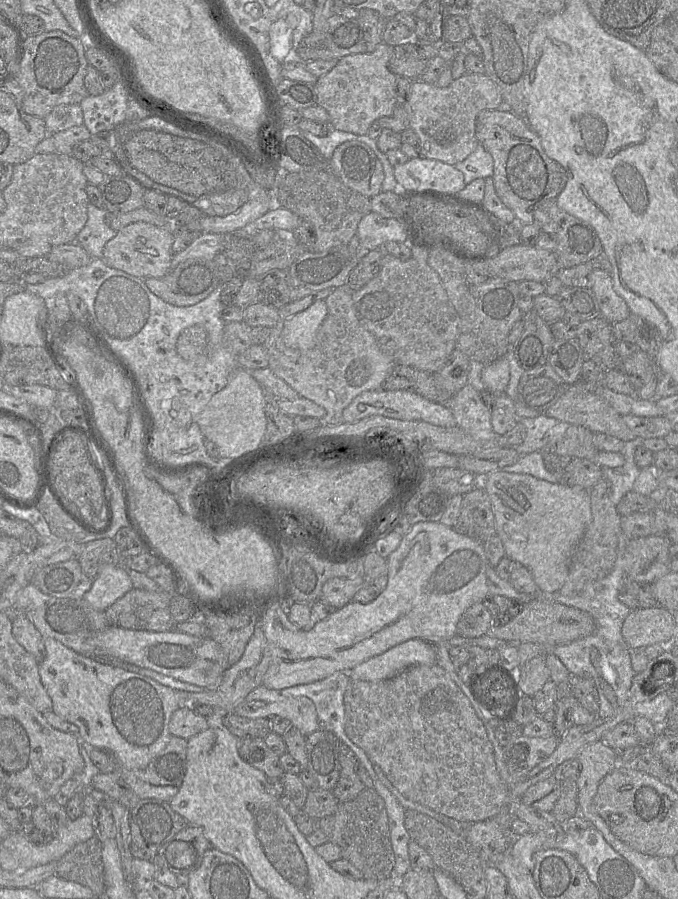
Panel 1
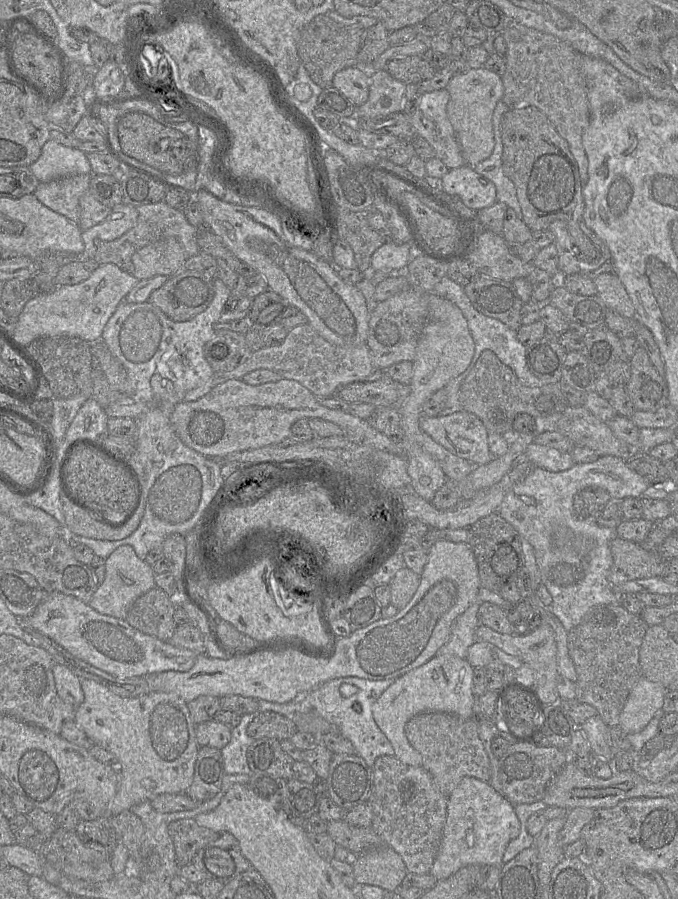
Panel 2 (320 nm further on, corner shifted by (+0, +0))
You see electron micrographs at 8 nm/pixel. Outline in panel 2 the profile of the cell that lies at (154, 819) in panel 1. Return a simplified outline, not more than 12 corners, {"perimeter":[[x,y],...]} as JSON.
{"perimeter":[[194,818],[172,821],[168,833],[179,867],[192,863],[217,832]]}

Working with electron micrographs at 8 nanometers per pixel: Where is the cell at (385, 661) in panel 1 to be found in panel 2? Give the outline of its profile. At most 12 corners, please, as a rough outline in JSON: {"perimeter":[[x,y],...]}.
{"perimeter":[[435,655],[372,706],[394,756],[422,766],[405,734],[423,712],[473,714],[473,670]]}

